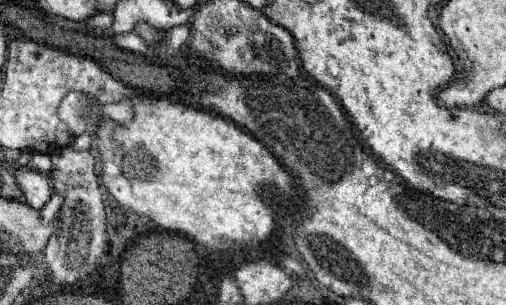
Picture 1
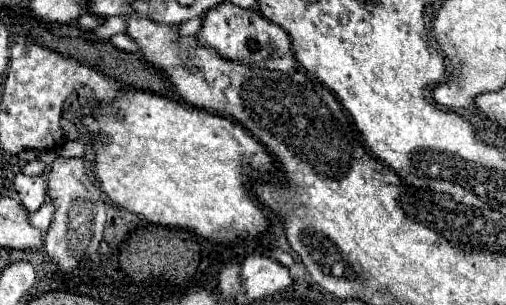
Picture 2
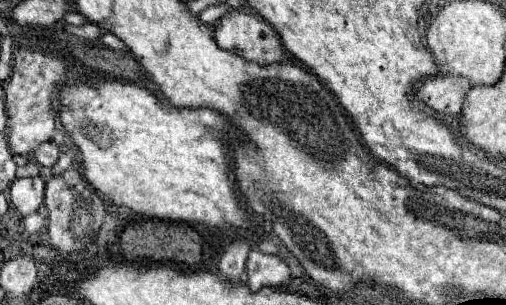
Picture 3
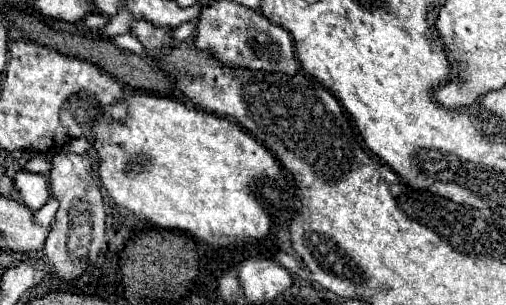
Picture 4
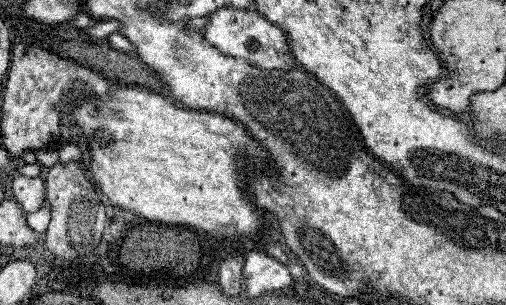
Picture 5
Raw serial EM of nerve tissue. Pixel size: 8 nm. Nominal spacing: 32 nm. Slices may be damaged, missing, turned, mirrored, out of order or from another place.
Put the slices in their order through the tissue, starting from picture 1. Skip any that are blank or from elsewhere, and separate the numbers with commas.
1, 4, 2, 5, 3

